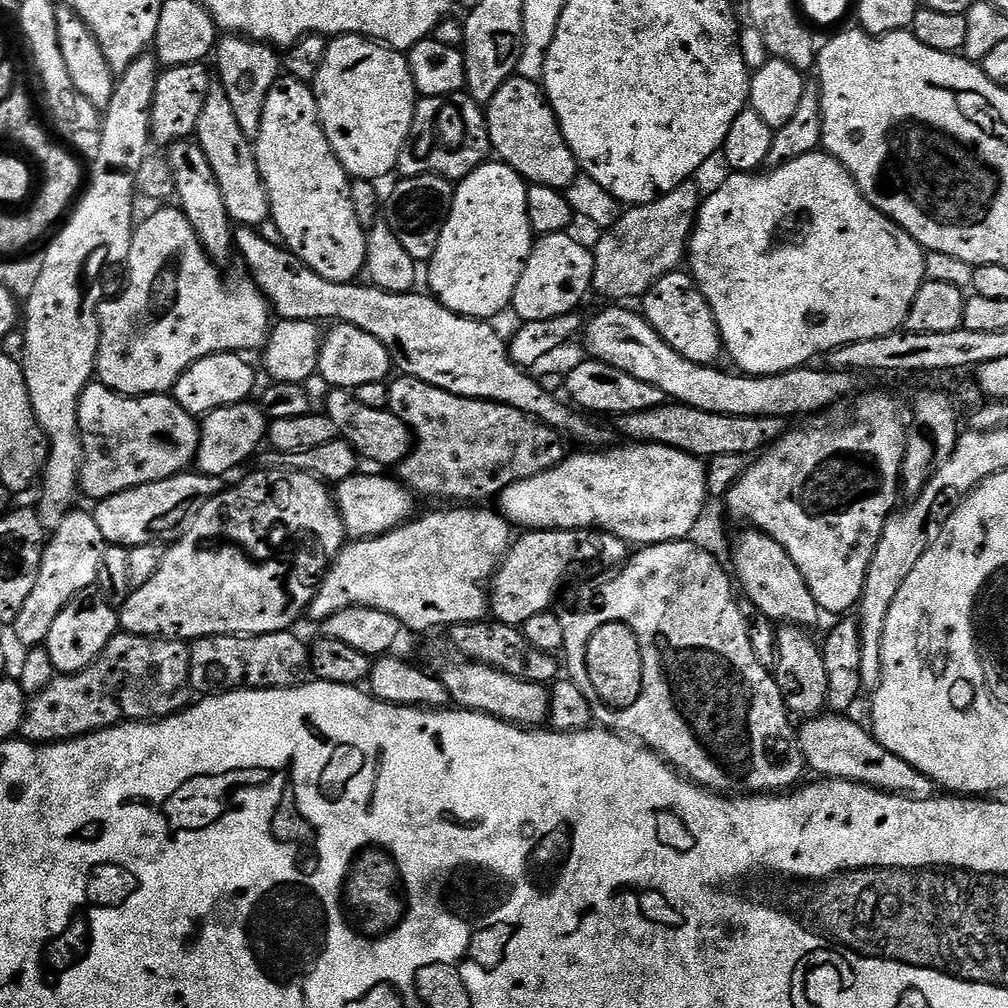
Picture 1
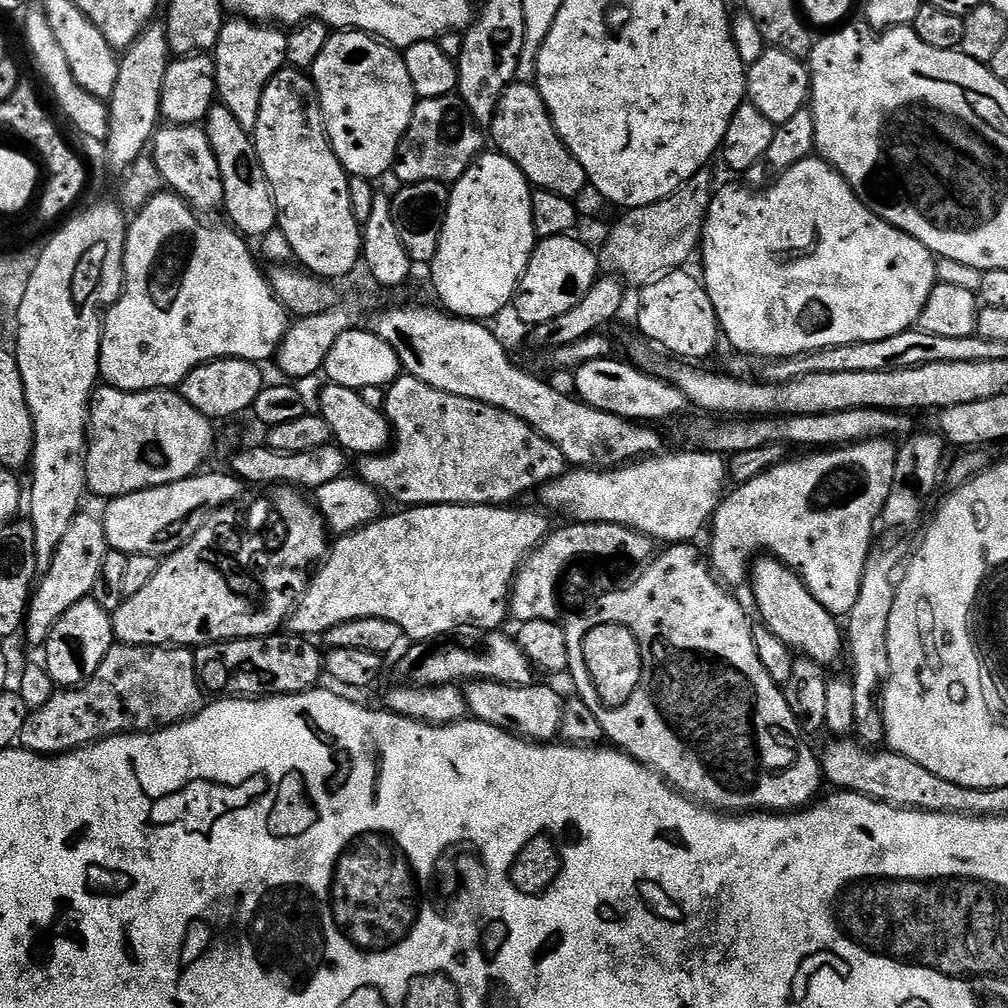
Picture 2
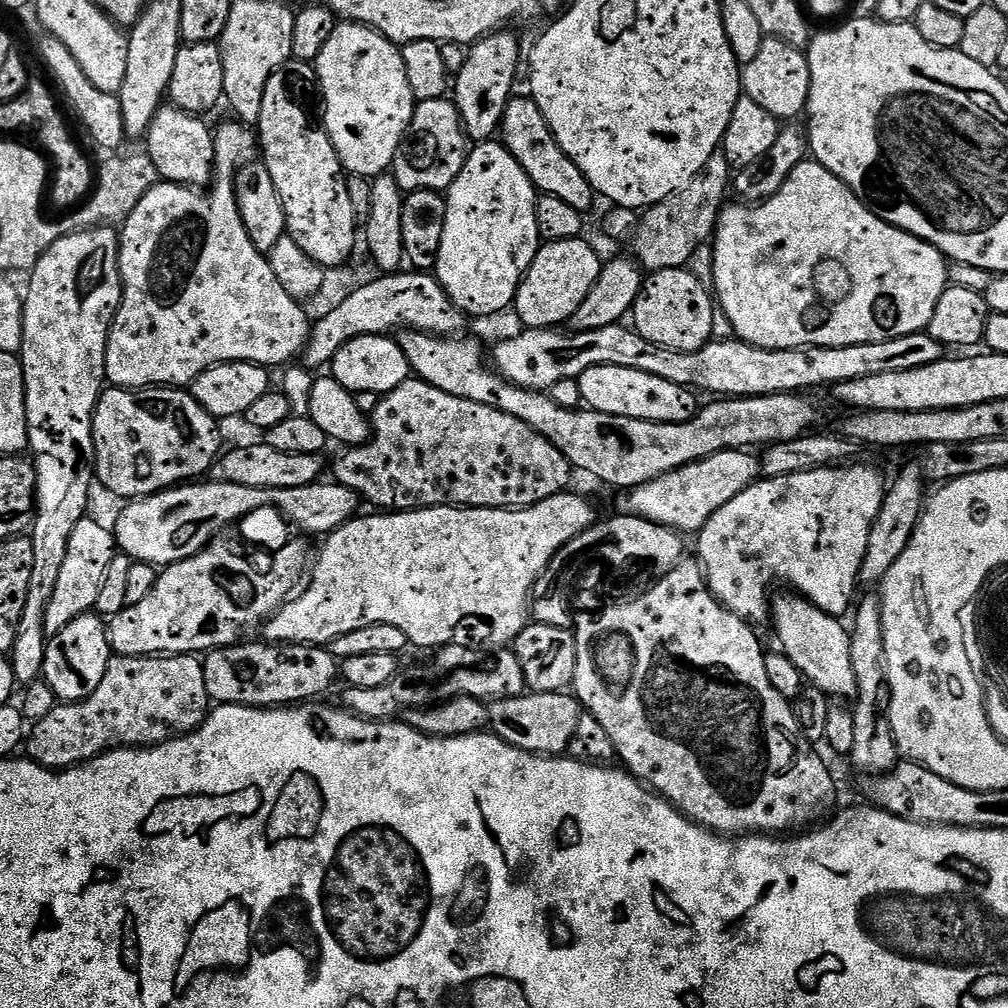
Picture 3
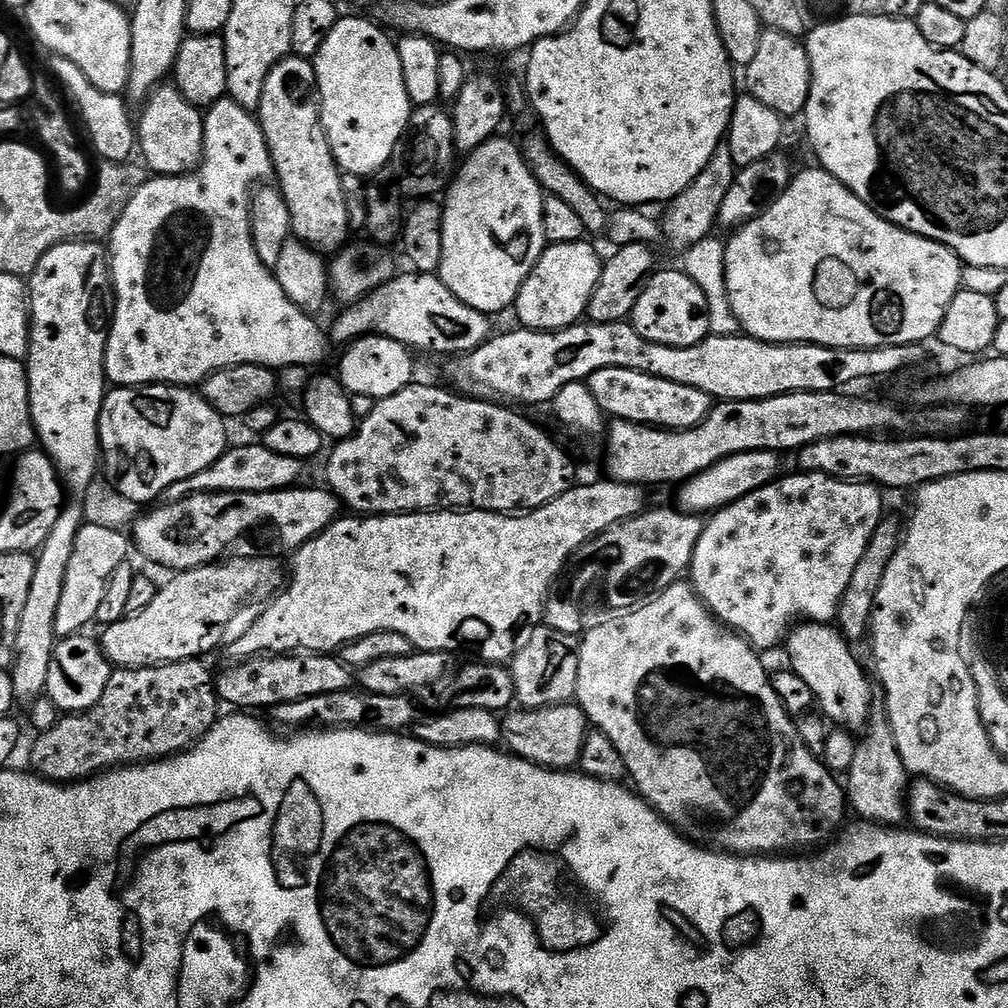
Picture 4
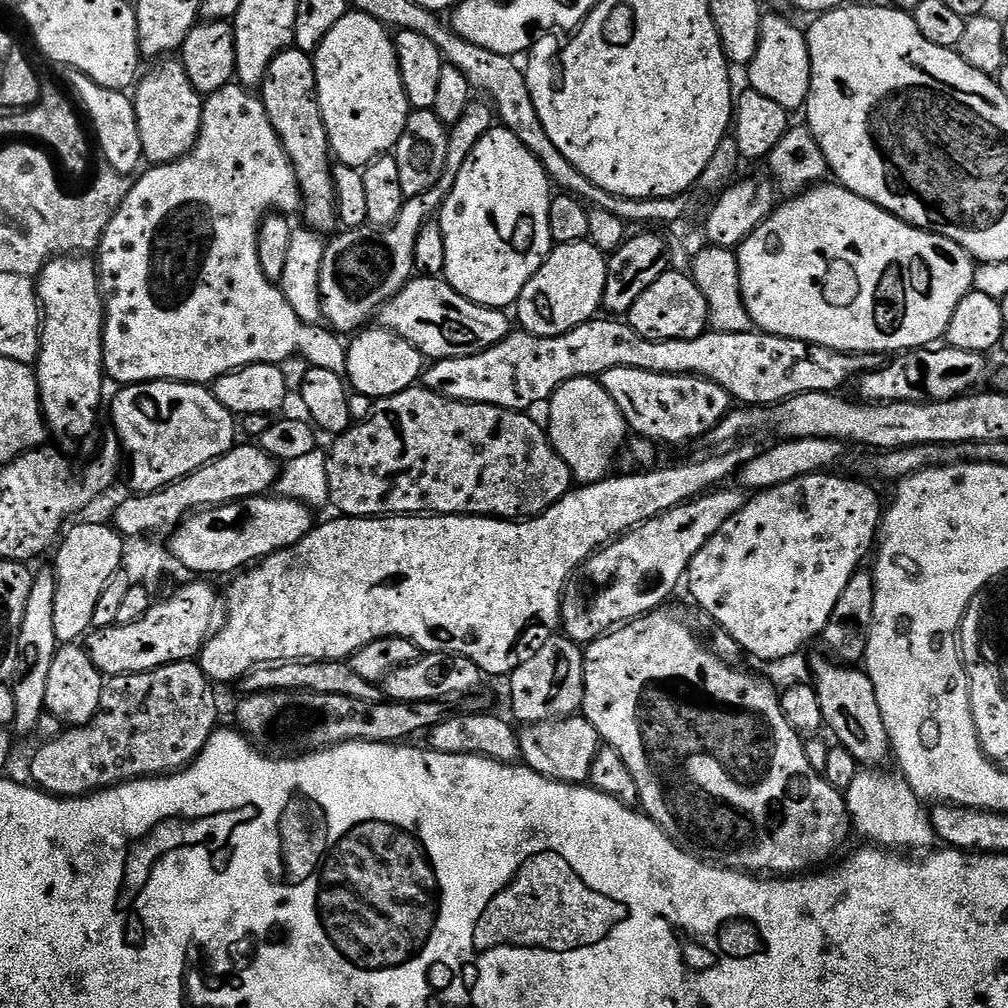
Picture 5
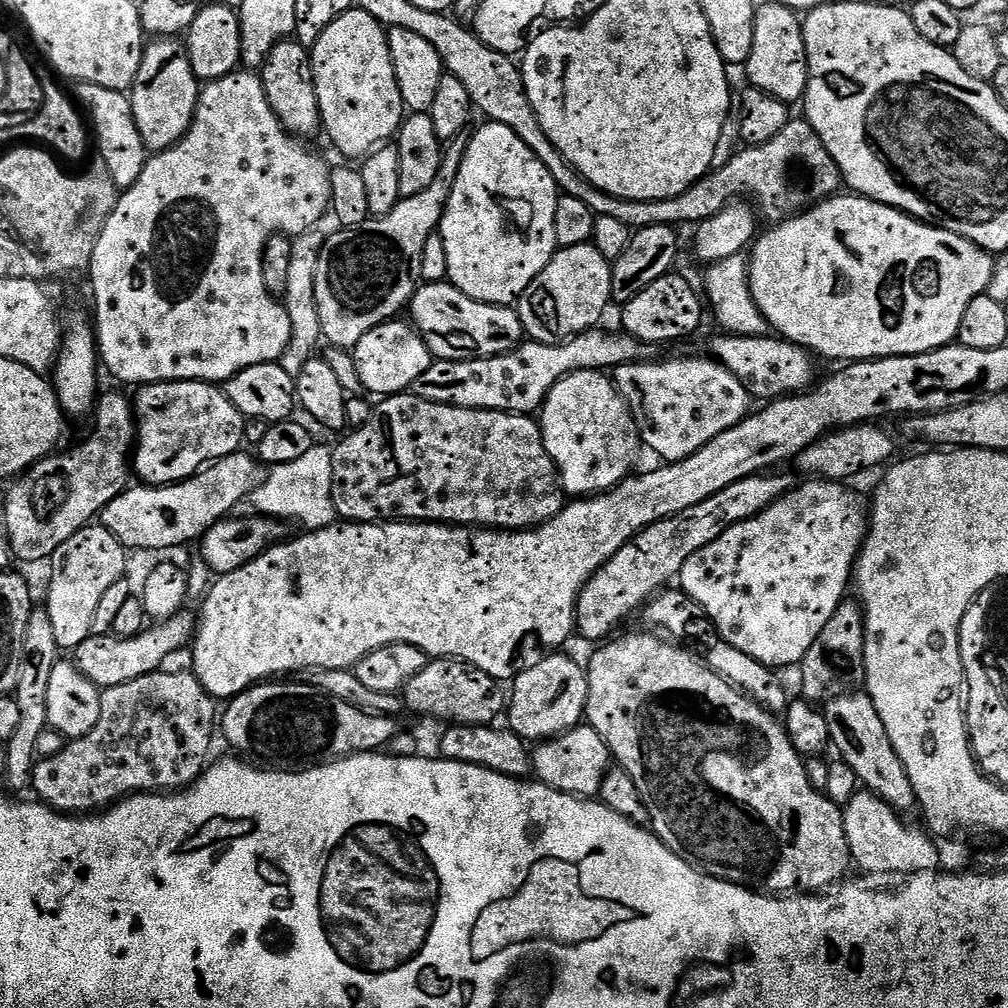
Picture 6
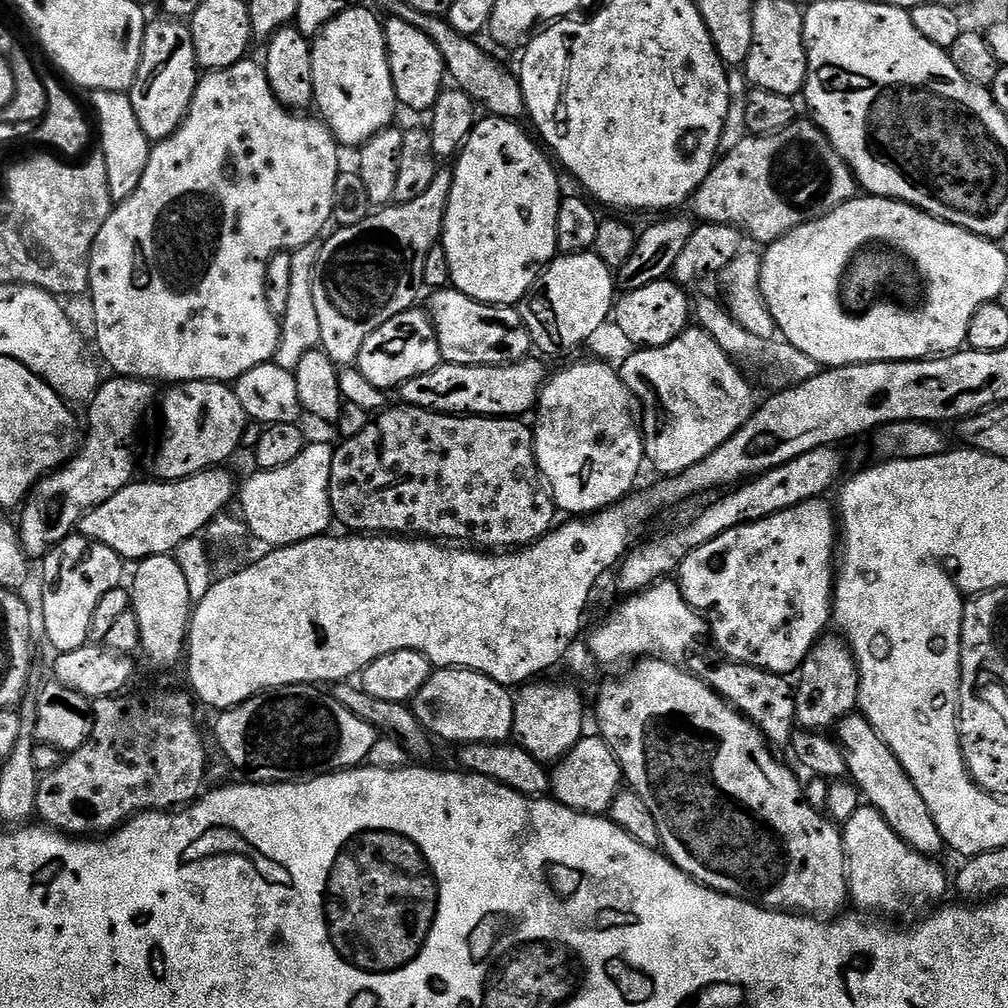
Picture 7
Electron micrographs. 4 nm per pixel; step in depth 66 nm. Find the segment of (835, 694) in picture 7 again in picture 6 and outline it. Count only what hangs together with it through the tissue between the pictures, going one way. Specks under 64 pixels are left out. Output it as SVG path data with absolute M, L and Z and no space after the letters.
M846 598L834 610L830 622L822 626L822 634L814 638L814 646L806 650L806 658L799 665L800 688L803 699L809 702L824 702L837 690L848 690L855 680L864 674L864 610L857 601Z

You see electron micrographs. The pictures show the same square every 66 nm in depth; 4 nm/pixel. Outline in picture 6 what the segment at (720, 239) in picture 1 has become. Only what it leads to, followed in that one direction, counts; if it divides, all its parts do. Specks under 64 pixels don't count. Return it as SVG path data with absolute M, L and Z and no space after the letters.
M837 194L815 204L807 212L798 216L790 216L771 225L769 232L761 231L750 248L748 261L748 281L754 302L758 310L768 320L769 329L779 334L785 340L800 344L813 354L821 352L832 360L840 362L855 362L857 360L880 360L883 356L913 356L923 352L933 352L939 348L946 348L956 340L958 326L962 324L962 314L966 314L966 306L974 298L985 295L988 283L992 280L994 260L989 253L978 245L972 244L966 238L954 234L945 228L935 228L933 224L926 224L923 220L915 220L912 216L880 204L877 200L867 200L864 196L855 194Z

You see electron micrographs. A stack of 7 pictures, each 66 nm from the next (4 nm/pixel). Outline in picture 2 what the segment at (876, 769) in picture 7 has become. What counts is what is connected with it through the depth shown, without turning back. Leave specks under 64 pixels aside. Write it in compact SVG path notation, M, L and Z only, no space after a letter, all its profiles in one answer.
M763 555L755 561L750 574L750 589L756 599L756 608L764 619L763 627L776 635L784 647L821 666L829 666L845 651L846 640L837 617L827 612L810 594L803 578L793 568L774 556Z

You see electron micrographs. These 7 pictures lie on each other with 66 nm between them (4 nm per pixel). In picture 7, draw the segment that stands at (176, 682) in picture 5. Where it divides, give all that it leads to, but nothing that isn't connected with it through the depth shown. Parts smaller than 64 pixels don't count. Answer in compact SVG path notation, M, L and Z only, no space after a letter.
M187 691L184 692L148 692L145 696L128 696L129 694L117 694L114 696L104 696L101 700L95 701L94 711L92 713L92 733L90 738L78 750L67 753L61 759L60 765L54 770L43 773L38 786L36 795L35 815L41 816L43 823L49 828L54 828L58 832L63 832L69 836L77 838L96 838L101 834L112 832L119 828L125 820L131 820L132 817L140 815L142 812L154 812L157 810L180 810L193 803L201 795L205 787L204 776L206 780L206 768L204 772L204 763L208 760L208 752L204 749L204 740L200 737L200 728L196 725L196 708L198 704Z

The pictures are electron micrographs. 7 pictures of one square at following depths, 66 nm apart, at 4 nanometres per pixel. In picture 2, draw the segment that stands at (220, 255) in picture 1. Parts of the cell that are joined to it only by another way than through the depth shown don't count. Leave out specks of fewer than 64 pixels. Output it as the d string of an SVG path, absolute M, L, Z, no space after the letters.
M195 124L161 127L150 145L150 158L158 166L158 172L162 174L165 185L189 208L200 214L212 212L215 208L223 209L224 187L218 170L218 158L203 127Z

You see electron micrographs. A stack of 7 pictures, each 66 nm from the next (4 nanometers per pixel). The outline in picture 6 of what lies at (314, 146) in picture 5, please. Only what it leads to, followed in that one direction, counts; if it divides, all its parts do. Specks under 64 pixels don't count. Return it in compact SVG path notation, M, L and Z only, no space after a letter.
M295 38L283 40L274 46L274 50L270 50L262 69L262 79L266 98L283 128L300 138L309 138L316 131L321 131L318 90L309 49L303 48Z

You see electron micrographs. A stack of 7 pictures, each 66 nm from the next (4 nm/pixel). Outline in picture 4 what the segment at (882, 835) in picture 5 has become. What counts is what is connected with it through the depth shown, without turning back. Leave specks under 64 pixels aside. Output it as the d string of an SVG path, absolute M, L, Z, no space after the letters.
M873 699L872 711L867 721L866 731L859 737L854 754L853 765L847 770L846 800L864 822L896 826L906 816L906 787L910 782L910 773L904 767L898 754L898 742L894 738L892 724L888 720L885 701Z

